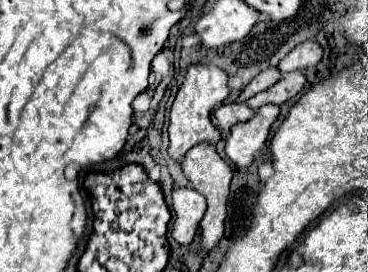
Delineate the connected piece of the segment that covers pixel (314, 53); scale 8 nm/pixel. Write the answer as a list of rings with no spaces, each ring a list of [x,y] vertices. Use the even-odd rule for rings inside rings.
[[[314,41],[308,43],[300,43],[298,47],[294,47],[280,63],[278,69],[282,73],[290,73],[290,71],[302,71],[308,67],[318,65],[322,59],[322,47]]]

